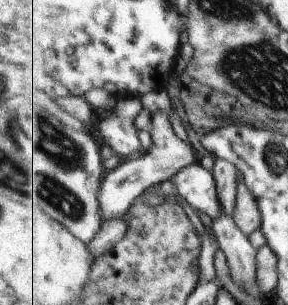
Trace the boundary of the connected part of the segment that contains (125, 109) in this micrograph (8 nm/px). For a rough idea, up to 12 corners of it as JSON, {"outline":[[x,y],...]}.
{"outline":[[117,98],[100,137],[122,160],[147,145],[134,127],[141,98]]}

